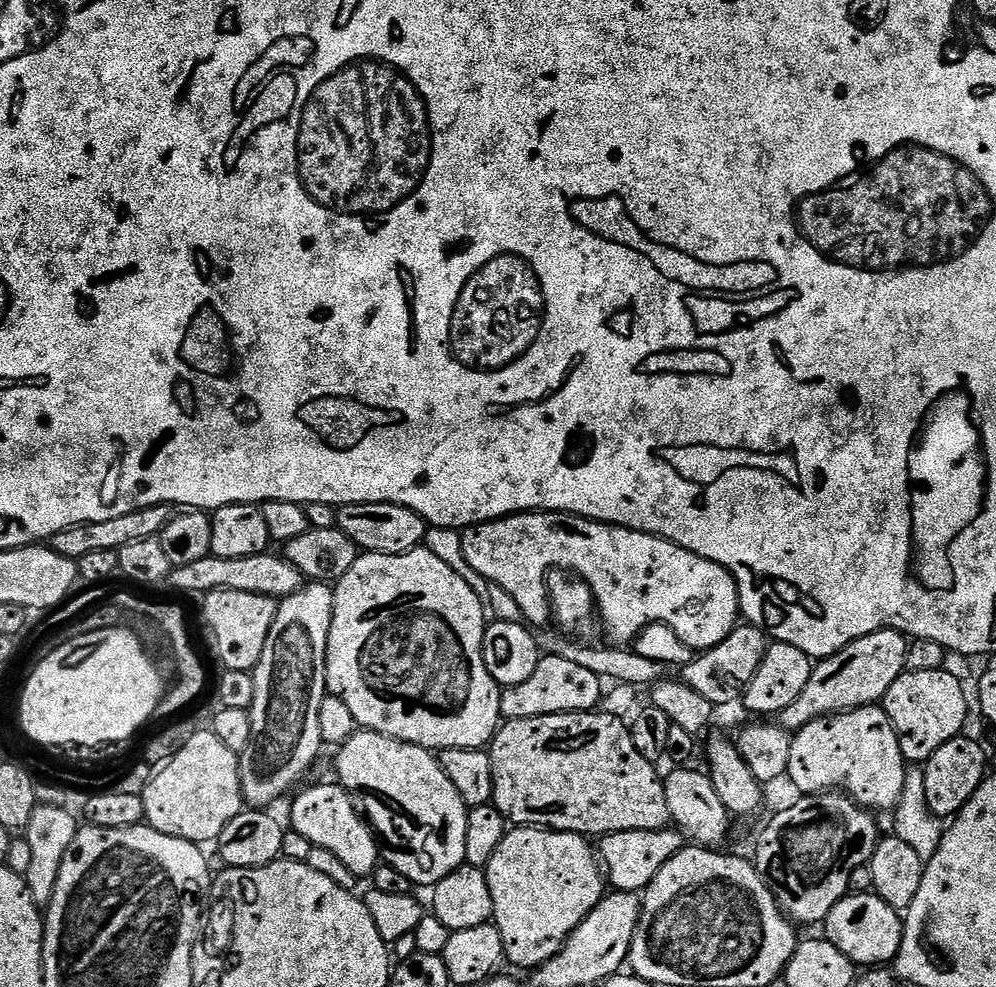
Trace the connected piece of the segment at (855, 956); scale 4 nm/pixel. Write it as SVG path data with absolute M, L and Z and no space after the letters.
M858 892L843 896L830 910L830 914L824 919L822 925L823 939L829 940L846 958L850 958L857 966L888 966L895 961L898 950L904 947L904 920L901 913L895 908L891 908L882 898L872 892Z

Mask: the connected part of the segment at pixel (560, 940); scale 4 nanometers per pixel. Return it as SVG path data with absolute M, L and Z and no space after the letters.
M516 826L502 838L486 875L492 899L492 920L502 934L505 961L516 968L539 969L564 949L568 935L606 895L606 872L585 837Z

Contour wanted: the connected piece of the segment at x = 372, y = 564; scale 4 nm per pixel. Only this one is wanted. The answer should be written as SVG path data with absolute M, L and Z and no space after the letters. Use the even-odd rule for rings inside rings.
M423 546L415 548L413 552L406 554L378 554L377 552L364 552L350 566L350 570L340 580L335 581L334 614L330 622L330 638L328 639L328 653L326 654L326 682L328 692L331 695L342 698L354 714L357 725L361 729L377 732L383 736L389 736L395 740L401 740L407 744L417 744L429 750L441 748L484 748L491 745L496 736L496 729L502 723L500 714L501 685L486 670L484 661L484 630L486 627L486 605L438 558L429 548Z

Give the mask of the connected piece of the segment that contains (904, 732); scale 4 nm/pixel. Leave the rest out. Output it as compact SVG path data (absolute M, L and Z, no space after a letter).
M905 670L896 679L894 686L886 690L882 701L884 713L890 718L894 730L900 735L900 749L905 761L913 765L923 765L939 750L946 746L950 738L965 731L964 723L968 720L968 696L964 693L965 685L958 678L938 670Z

